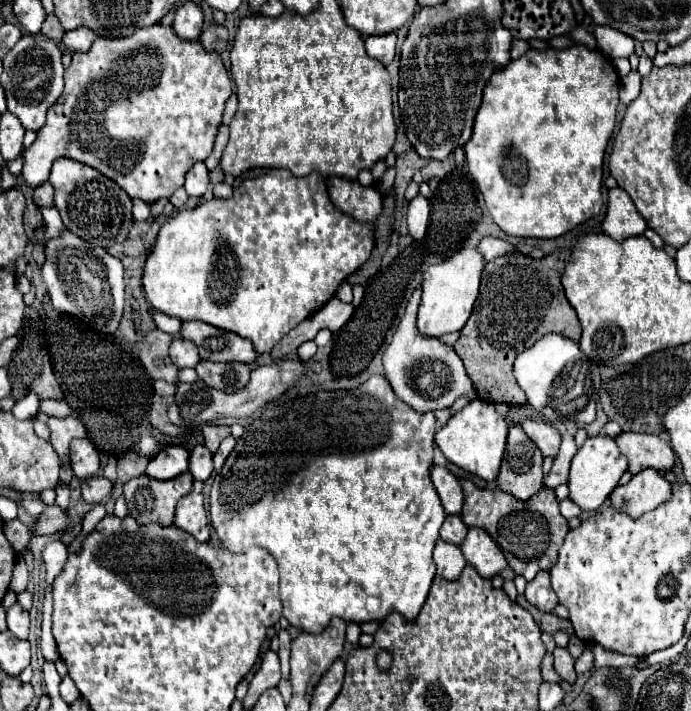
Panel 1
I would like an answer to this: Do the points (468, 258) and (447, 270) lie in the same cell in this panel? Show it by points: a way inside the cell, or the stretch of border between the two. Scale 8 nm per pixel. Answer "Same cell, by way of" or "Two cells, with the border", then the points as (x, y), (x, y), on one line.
Same cell, by way of (458, 266)

